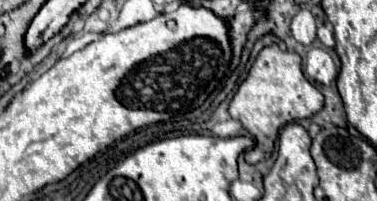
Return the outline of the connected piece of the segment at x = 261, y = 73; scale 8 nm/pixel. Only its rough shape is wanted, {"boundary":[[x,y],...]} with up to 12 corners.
{"boundary":[[263,47],[229,105],[271,157],[279,129],[321,111],[301,57]]}

